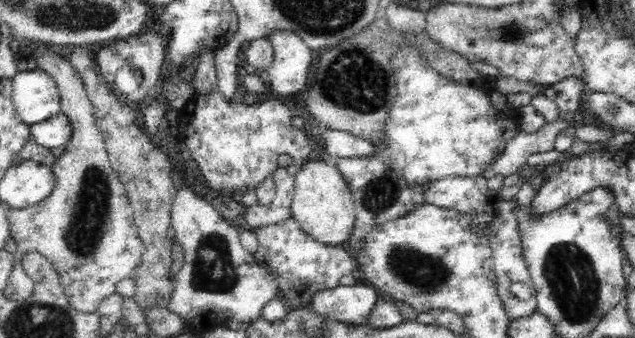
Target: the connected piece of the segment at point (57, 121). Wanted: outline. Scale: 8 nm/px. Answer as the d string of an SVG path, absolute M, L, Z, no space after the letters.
M60 113L43 123L31 125L30 135L44 148L65 147L72 140L72 122L64 113Z

